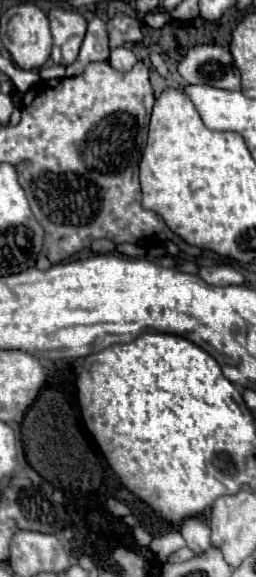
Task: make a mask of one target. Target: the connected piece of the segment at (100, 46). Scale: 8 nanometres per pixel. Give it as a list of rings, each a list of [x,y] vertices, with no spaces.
[[[95,16],[87,26],[87,34],[81,44],[81,52],[77,60],[66,68],[66,77],[81,74],[89,62],[107,60],[107,58],[109,58],[109,36],[105,30],[105,22]]]

